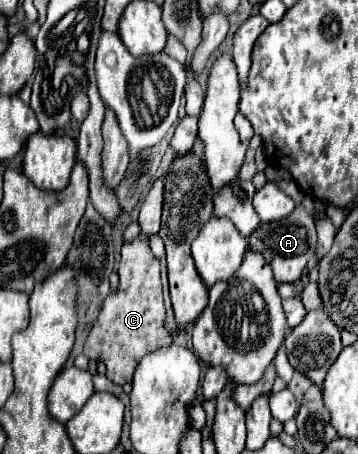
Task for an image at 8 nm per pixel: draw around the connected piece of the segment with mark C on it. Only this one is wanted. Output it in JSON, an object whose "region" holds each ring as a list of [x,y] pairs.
{"region":[[[143,238],[125,242],[119,262],[119,286],[105,298],[101,314],[97,316],[97,322],[93,324],[85,342],[85,356],[89,360],[101,358],[107,366],[107,376],[121,386],[133,380],[135,368],[145,354],[173,342],[171,334],[163,326],[165,310],[159,268],[159,260],[153,256],[149,244]]]}

